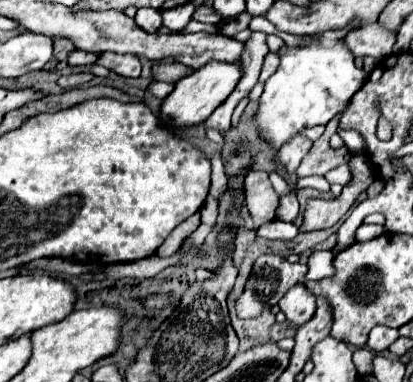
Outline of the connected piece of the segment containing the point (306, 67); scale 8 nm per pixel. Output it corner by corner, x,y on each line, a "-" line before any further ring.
265,17
252,18
249,24
251,30
279,35
287,45
287,51
281,55
279,69
265,81
265,91
255,111
257,131
267,141
267,145
271,145
271,149
279,151
305,127
327,125
329,119
337,115
359,91
359,87
363,87
367,73
355,67
351,51
341,43
341,37
353,27
355,25
349,25
341,31
325,31
319,35
319,41
305,41
289,33
279,33

